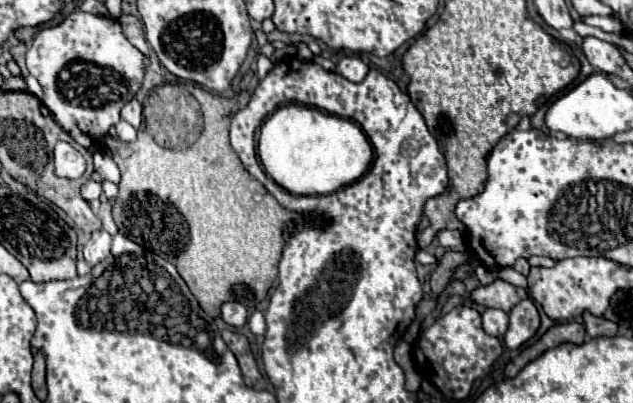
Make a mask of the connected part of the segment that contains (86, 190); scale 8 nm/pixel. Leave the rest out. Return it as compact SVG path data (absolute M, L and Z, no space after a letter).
M87 181L87 183L81 187L81 195L83 195L85 201L99 199L101 193L103 193L103 187L101 187L97 181Z

